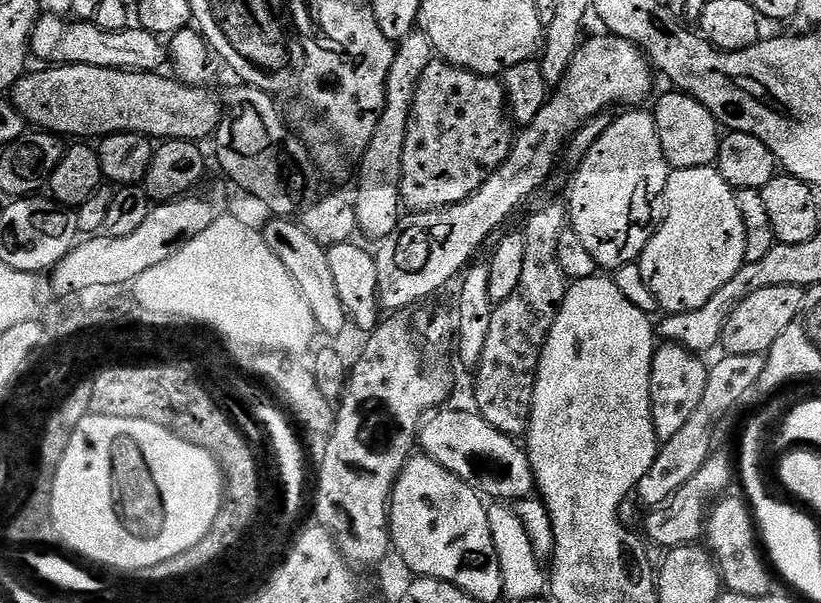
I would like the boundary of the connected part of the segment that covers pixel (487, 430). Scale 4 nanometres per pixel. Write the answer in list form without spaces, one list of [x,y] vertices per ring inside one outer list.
[[[444,406],[433,411],[420,424],[418,435],[419,451],[434,462],[438,462],[438,466],[442,466],[446,470],[450,470],[458,478],[462,478],[462,482],[469,484],[475,492],[480,493],[481,497],[489,498],[488,496],[493,496],[490,498],[496,502],[519,502],[533,499],[537,486],[527,451],[521,445],[519,448],[516,445],[519,443],[513,437],[494,430],[494,426],[490,426],[490,422],[483,420],[479,412],[475,410],[455,412],[454,409],[448,407]]]

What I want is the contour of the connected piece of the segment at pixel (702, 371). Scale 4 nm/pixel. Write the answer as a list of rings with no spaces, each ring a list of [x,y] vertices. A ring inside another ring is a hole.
[[[664,342],[657,347],[656,356],[652,359],[650,374],[650,394],[652,395],[652,421],[657,437],[661,441],[673,438],[678,430],[689,421],[694,410],[702,401],[706,390],[709,365],[703,364],[697,353],[684,348],[680,344]]]

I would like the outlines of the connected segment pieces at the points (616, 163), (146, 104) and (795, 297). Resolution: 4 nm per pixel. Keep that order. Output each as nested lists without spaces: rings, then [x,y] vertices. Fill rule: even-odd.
[[[624,110],[624,112],[615,117],[613,124],[608,130],[594,144],[590,147],[589,153],[586,154],[585,160],[581,162],[580,166],[575,169],[576,177],[572,180],[572,185],[568,188],[568,200],[566,199],[566,207],[568,210],[568,218],[570,227],[578,234],[578,238],[582,238],[582,243],[585,244],[586,250],[590,250],[590,254],[594,257],[597,269],[615,270],[626,266],[627,264],[635,264],[639,261],[640,256],[644,253],[644,248],[650,242],[650,238],[656,233],[657,228],[660,227],[660,222],[664,218],[664,191],[668,185],[668,173],[670,165],[668,159],[664,157],[664,151],[660,145],[658,138],[658,130],[656,129],[656,117],[651,111],[636,112],[640,110]]]
[[[61,64],[59,66],[44,66],[41,72],[29,71],[27,74],[21,76],[16,85],[13,86],[10,93],[12,105],[23,114],[25,121],[29,125],[35,126],[37,129],[45,132],[55,134],[60,138],[67,138],[66,136],[76,136],[72,138],[92,138],[88,136],[96,136],[95,138],[103,138],[105,136],[113,136],[119,132],[137,132],[143,136],[151,136],[157,141],[163,142],[166,140],[191,140],[193,142],[201,142],[213,135],[219,129],[222,119],[222,104],[215,100],[210,93],[207,92],[207,87],[193,86],[185,84],[175,78],[167,80],[164,74],[157,74],[154,72],[123,72],[122,70],[114,70],[113,68],[103,68],[102,66],[82,66],[81,64]]]
[[[766,286],[762,290],[754,290],[750,298],[742,298],[738,306],[726,318],[724,329],[720,335],[719,347],[727,355],[760,355],[764,356],[778,342],[778,334],[794,322],[804,304],[805,289],[798,286]]]

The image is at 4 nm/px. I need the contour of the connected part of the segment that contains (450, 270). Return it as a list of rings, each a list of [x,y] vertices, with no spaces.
[[[599,34],[593,40],[585,39],[580,45],[580,49],[574,54],[566,74],[560,84],[555,85],[548,103],[538,110],[538,118],[530,122],[527,126],[519,129],[518,135],[513,139],[510,154],[486,178],[483,186],[476,191],[473,196],[466,198],[461,204],[451,204],[445,208],[435,208],[429,212],[409,211],[401,215],[398,226],[389,234],[385,240],[379,241],[374,255],[378,266],[378,290],[380,291],[380,307],[385,313],[402,311],[404,308],[411,309],[419,305],[419,300],[424,300],[427,296],[432,296],[435,292],[440,292],[452,279],[463,273],[469,264],[473,263],[476,251],[497,235],[496,228],[500,228],[516,212],[519,204],[524,204],[544,183],[548,180],[552,164],[561,155],[562,147],[571,139],[585,121],[592,116],[611,109],[614,105],[636,106],[639,100],[644,100],[648,96],[648,91],[652,88],[653,69],[650,67],[645,55],[640,49],[630,42],[611,34]]]

